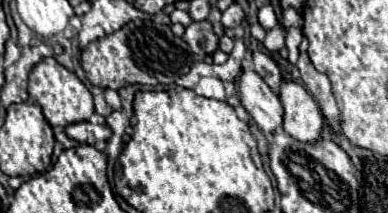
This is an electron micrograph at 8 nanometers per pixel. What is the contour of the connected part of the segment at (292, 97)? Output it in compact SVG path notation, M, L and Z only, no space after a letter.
M282 78L278 98L284 108L284 132L300 142L316 142L322 136L320 128L324 120L318 104L306 92L306 88L302 84Z

